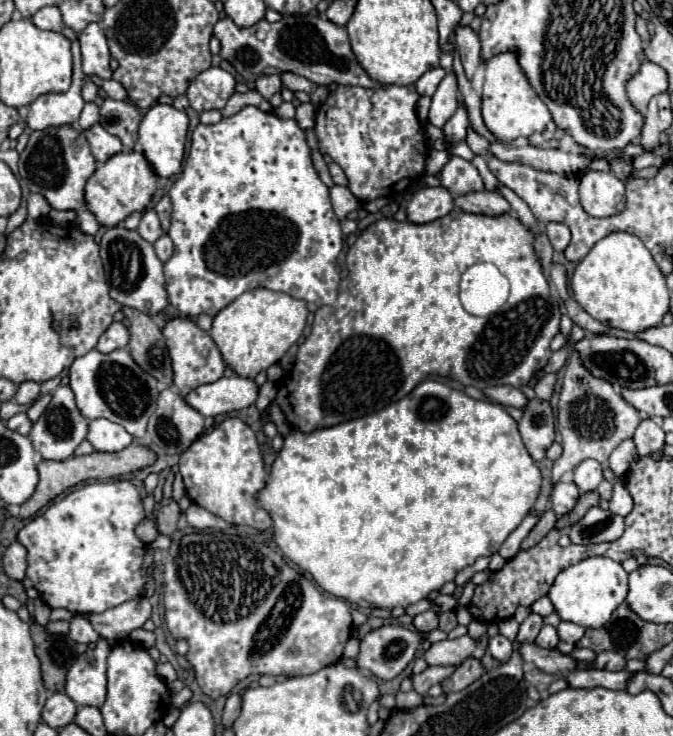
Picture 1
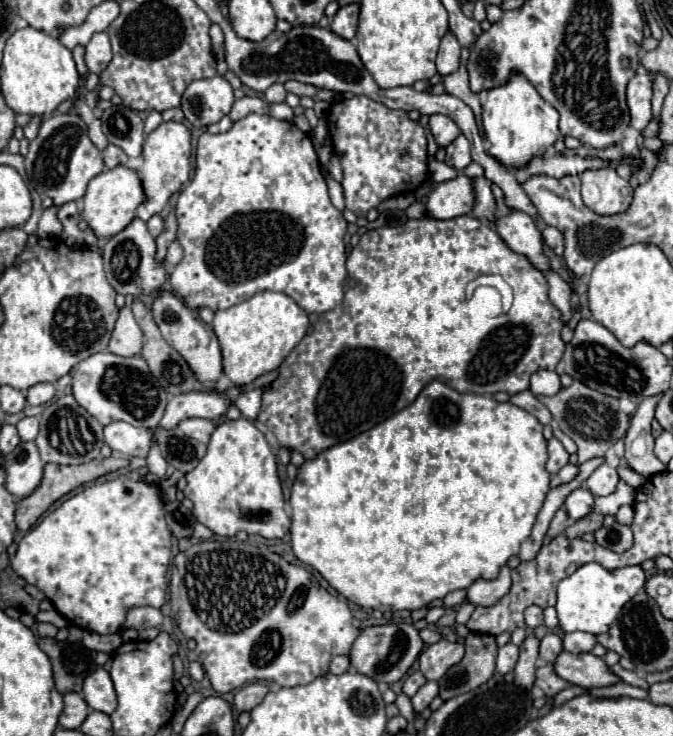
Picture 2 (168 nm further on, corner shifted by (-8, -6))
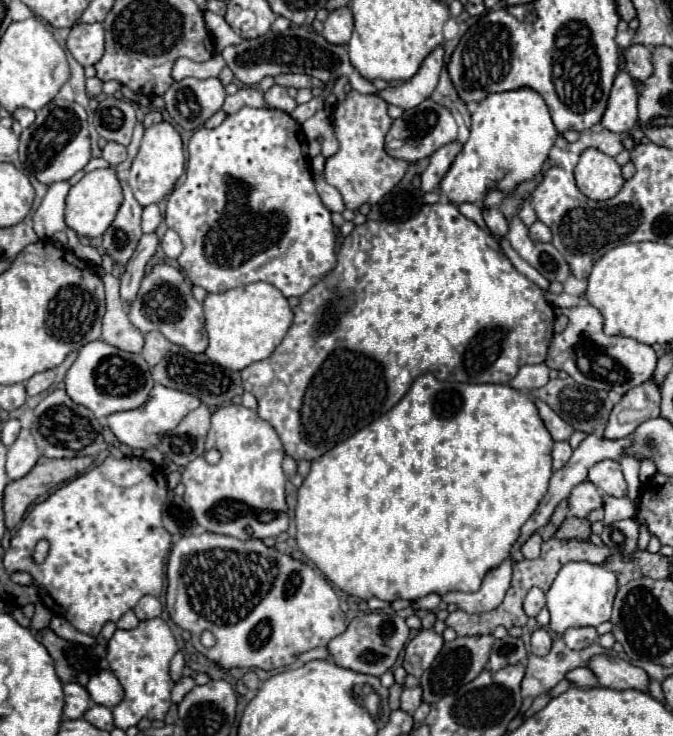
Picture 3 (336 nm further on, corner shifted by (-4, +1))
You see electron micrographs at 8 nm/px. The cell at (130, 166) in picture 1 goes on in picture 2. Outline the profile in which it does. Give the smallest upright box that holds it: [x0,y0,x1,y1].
[83,165,145,237]

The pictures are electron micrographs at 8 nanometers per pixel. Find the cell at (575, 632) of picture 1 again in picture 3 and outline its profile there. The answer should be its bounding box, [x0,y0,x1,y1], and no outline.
[563,628,599,650]

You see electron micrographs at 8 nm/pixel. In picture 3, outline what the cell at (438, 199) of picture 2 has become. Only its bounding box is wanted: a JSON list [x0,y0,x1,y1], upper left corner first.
[439,88,557,202]

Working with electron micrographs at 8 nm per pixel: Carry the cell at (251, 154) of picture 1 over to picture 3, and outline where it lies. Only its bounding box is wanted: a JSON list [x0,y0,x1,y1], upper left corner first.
[165,106,335,298]

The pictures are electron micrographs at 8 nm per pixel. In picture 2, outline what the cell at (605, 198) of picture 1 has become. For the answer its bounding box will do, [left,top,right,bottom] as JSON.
[581,167,633,215]

